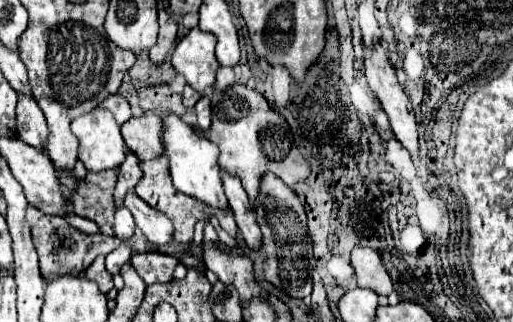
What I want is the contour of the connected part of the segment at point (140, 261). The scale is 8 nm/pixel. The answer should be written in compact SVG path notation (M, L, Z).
M135 252L131 262L145 284L173 280L173 270L179 264L175 256L161 252Z

